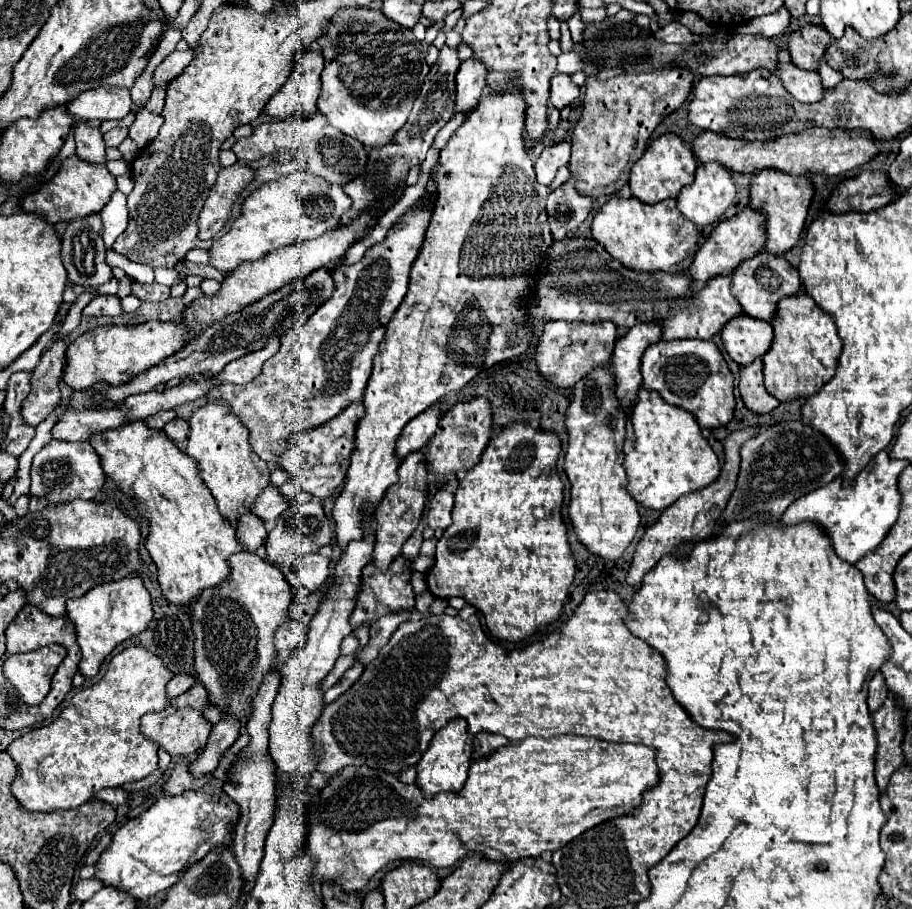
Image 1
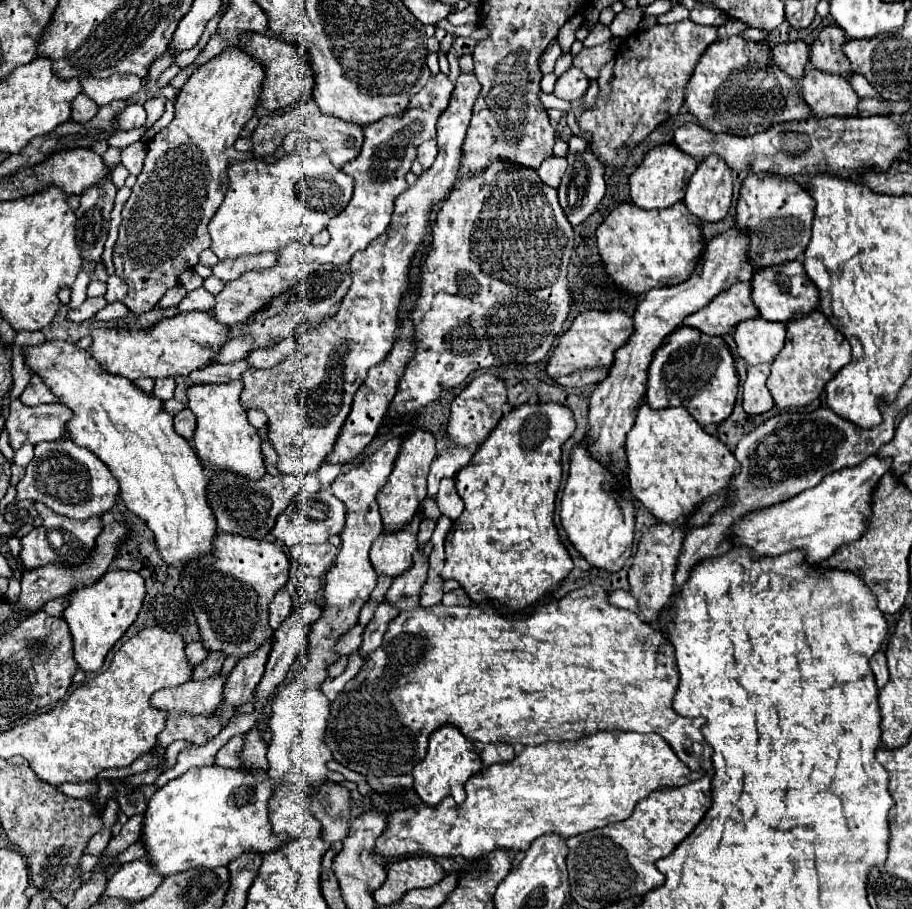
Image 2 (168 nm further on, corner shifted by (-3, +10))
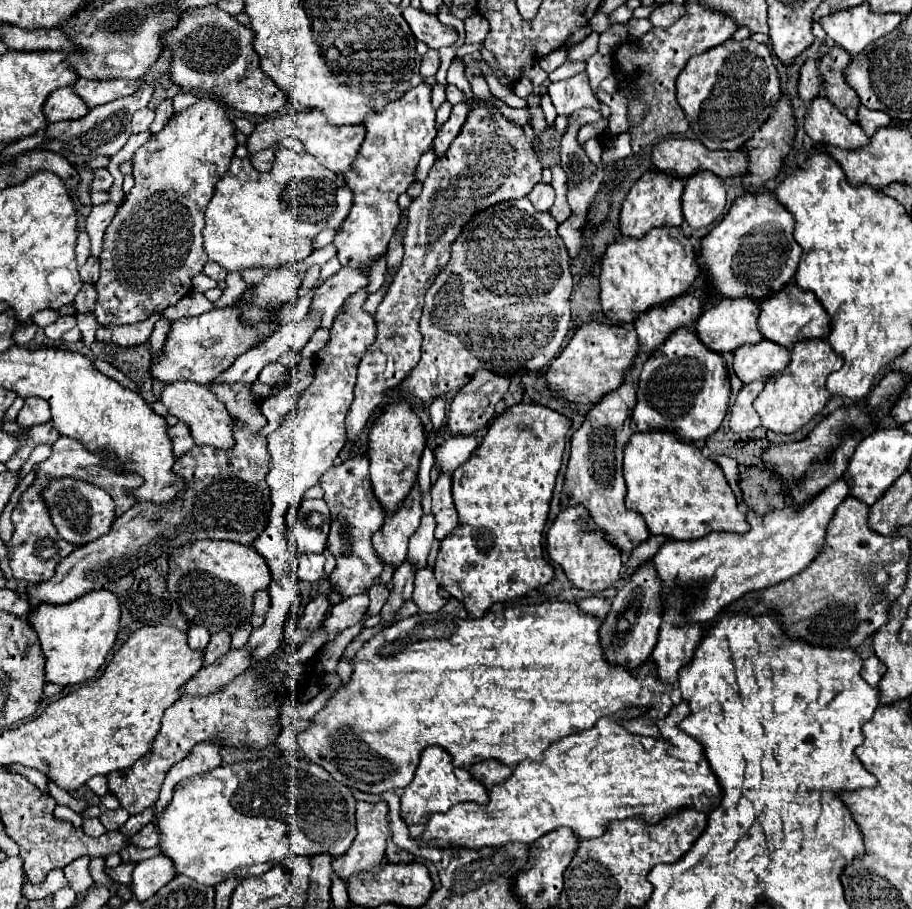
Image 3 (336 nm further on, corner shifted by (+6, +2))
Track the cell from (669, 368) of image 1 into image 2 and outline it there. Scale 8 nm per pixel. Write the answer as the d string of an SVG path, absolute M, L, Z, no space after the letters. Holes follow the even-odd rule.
M679 327L675 329L663 347L653 355L649 367L649 385L645 403L651 409L685 407L699 425L725 421L737 401L739 377L735 371L735 359L721 337L711 337L699 329Z

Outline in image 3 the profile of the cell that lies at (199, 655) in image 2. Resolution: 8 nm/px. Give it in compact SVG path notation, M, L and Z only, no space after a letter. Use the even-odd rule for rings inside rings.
M192 625L190 631L188 631L188 645L190 649L204 649L210 641L210 633L206 631L206 627L198 627L198 625Z

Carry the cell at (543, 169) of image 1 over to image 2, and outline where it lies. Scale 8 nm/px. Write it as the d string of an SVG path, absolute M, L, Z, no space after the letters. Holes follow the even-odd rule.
M549 157L539 169L537 169L537 175L541 177L541 181L549 187L559 187L561 183L561 177L563 177L563 171L567 169L567 161L565 157Z

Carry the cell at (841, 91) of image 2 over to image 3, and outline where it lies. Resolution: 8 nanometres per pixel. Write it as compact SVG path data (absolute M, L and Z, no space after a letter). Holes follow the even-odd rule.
M818 95L810 101L804 129L816 143L830 143L842 149L858 149L868 143L866 133L856 121L846 119L826 97Z

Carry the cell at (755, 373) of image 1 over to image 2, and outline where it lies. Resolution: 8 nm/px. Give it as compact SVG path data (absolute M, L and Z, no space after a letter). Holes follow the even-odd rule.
M755 365L749 367L747 379L743 383L743 411L747 415L761 415L775 407L771 393L765 387L765 381L769 377L769 365Z

